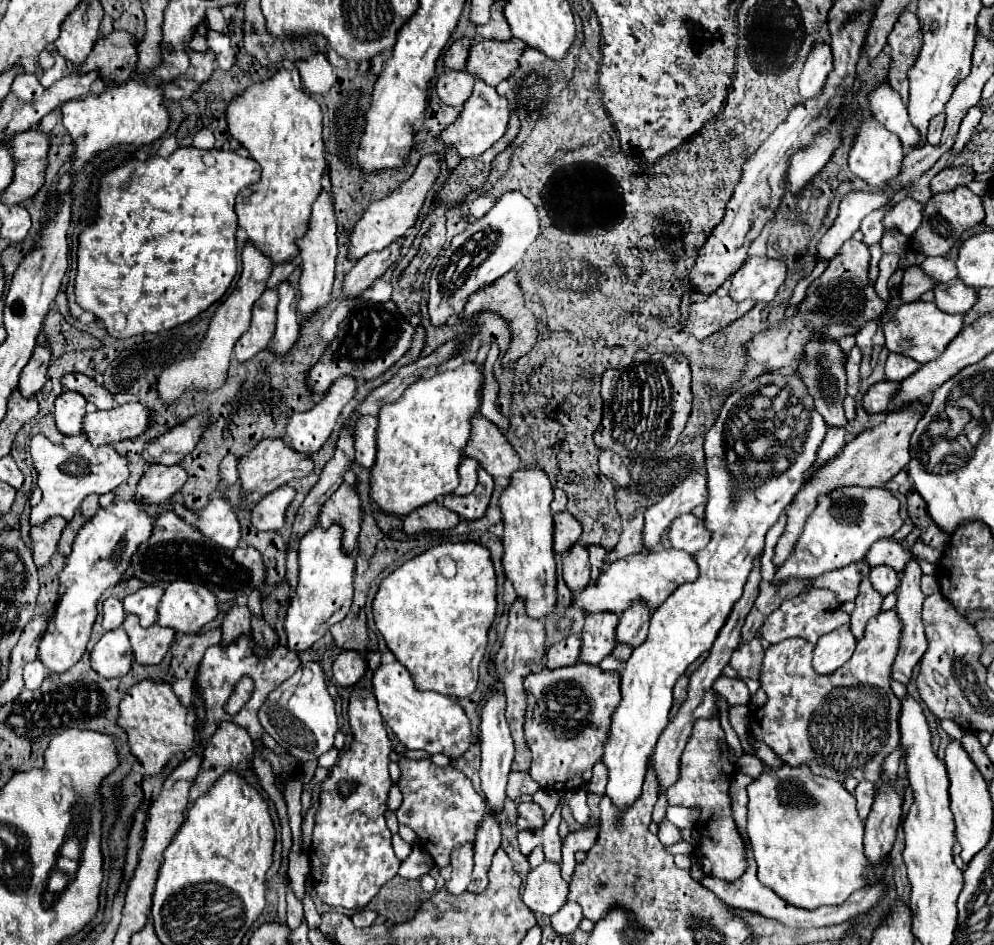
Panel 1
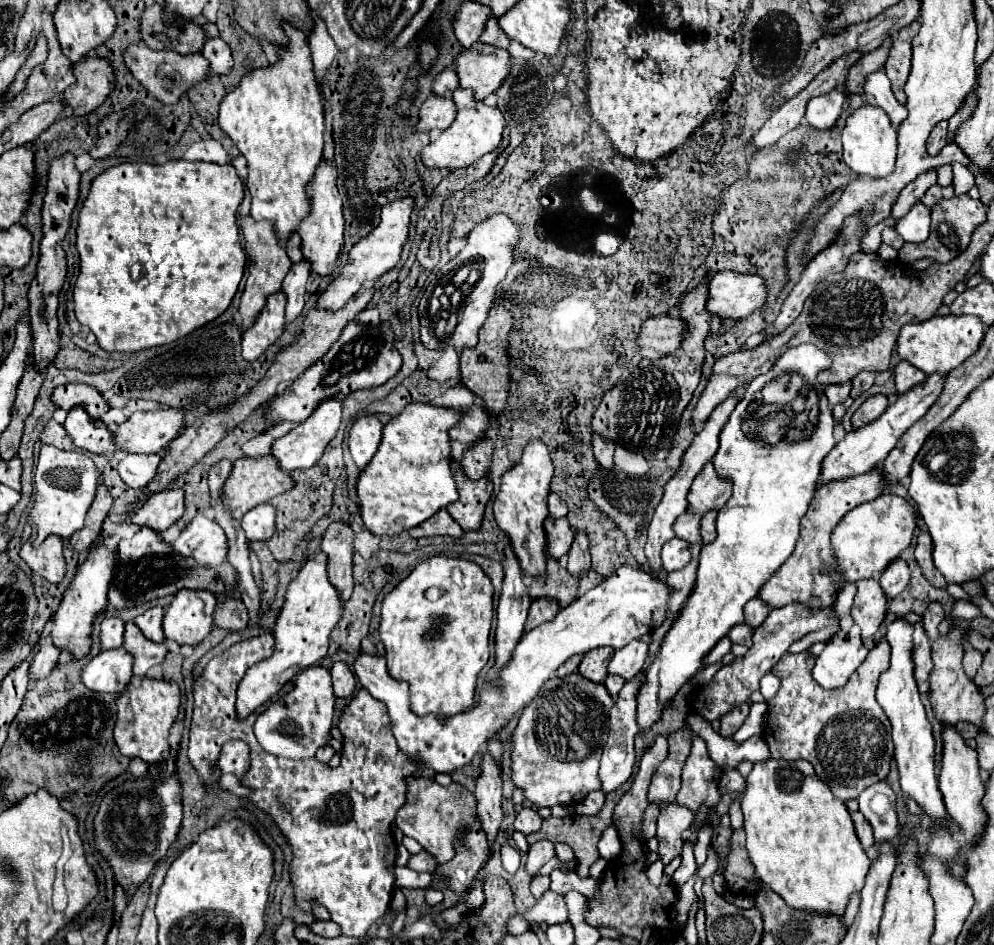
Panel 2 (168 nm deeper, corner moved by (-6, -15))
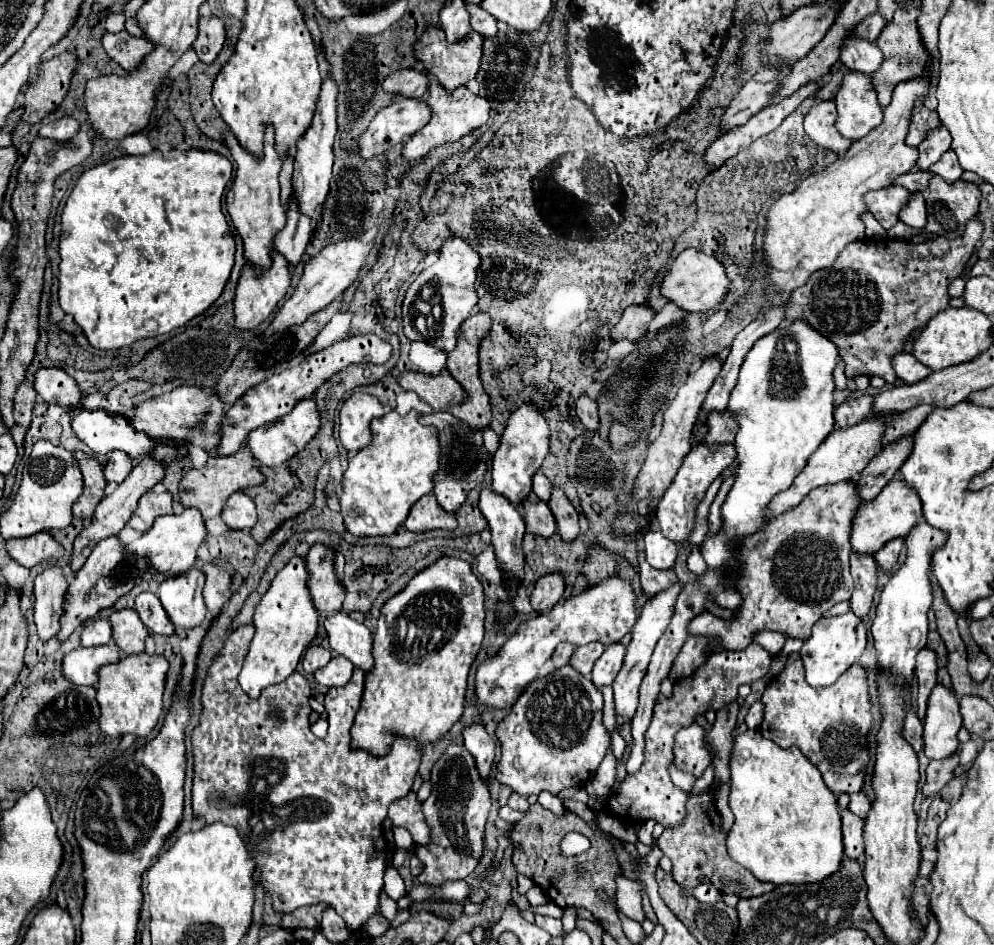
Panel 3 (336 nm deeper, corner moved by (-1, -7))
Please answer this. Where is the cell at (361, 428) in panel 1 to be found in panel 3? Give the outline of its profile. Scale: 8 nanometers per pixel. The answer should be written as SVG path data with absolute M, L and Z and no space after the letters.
M354 392L340 408L340 440L342 446L352 452L370 444L370 422L378 416L384 416L384 406L380 400L366 392Z

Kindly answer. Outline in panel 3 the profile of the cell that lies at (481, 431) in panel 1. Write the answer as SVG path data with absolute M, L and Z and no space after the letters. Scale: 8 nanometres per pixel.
M402 372L398 376L398 384L404 390L416 392L434 410L448 410L450 404L460 404L464 396L464 388L448 372L434 376L422 372Z

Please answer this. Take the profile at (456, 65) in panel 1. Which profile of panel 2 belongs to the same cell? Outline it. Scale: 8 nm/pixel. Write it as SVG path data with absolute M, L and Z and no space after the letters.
M447 68L447 70L443 70L441 74L435 76L435 82L433 82L433 92L435 94L451 96L451 92L455 88L459 88L459 78L457 78L455 68Z

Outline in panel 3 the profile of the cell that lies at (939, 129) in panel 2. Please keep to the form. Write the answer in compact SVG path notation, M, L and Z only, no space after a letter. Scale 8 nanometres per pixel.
M918 106L912 110L912 120L910 120L910 128L908 128L908 136L906 136L906 144L908 146L918 146L924 136L930 132L930 128L938 126L938 116L936 112L928 110L926 106Z

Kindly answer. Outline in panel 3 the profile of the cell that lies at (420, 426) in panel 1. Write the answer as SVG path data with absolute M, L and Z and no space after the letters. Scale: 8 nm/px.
M392 410L382 418L374 418L374 422L370 424L370 432L372 432L370 444L358 450L348 460L348 470L344 472L342 478L340 514L344 518L346 530L354 536L390 536L396 532L400 524L404 524L412 504L434 488L432 474L438 470L438 442L436 432L430 426L422 426L418 422L416 412L400 416L396 410Z

